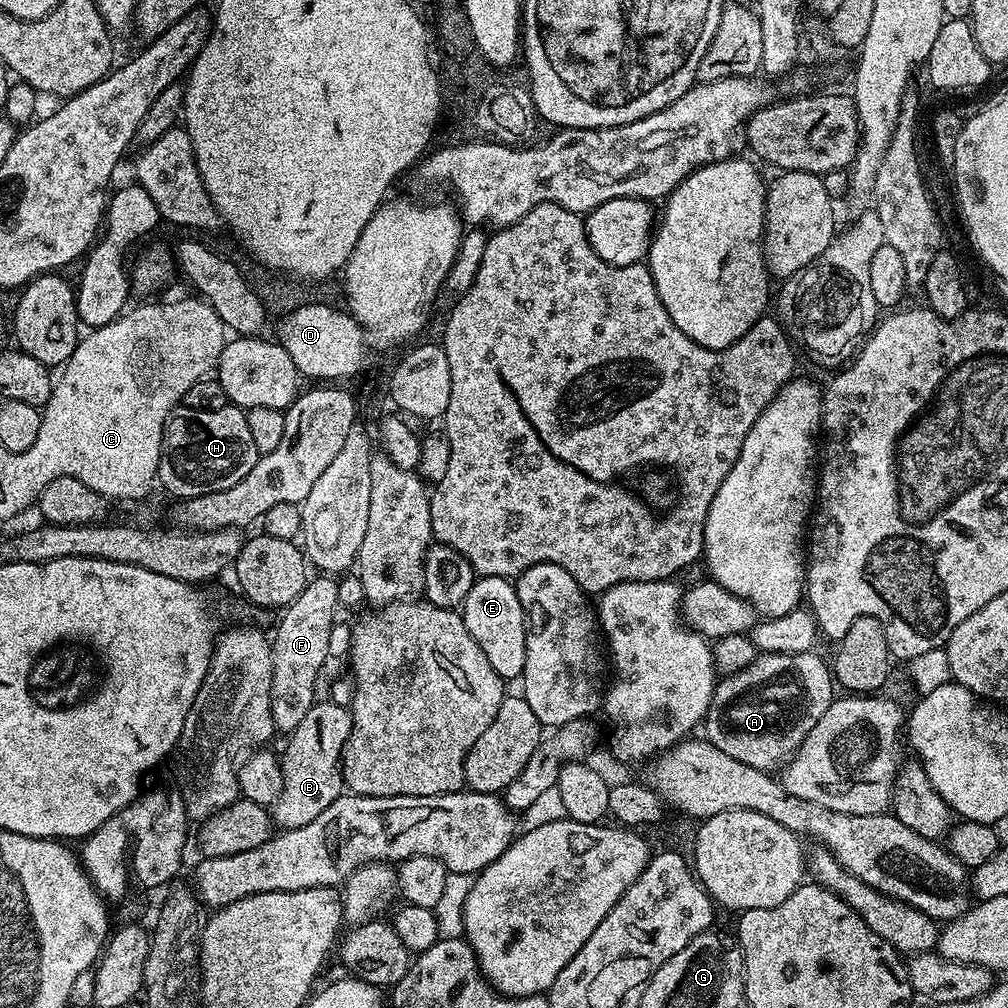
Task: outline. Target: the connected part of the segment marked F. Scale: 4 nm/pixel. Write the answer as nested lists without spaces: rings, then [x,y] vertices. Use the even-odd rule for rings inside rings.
[[[316,574],[308,581],[308,585],[294,598],[294,602],[283,609],[280,625],[276,628],[276,636],[272,642],[272,717],[276,723],[277,733],[290,734],[306,718],[306,710],[310,710],[317,703],[316,683],[320,680],[320,671],[328,660],[328,647],[332,644],[332,623],[336,620],[336,608],[341,607],[340,586],[331,575]]]

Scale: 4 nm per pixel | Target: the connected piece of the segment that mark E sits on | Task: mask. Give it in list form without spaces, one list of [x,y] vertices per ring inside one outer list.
[[[507,576],[476,578],[473,585],[470,586],[469,593],[464,598],[462,615],[466,622],[466,630],[470,630],[470,638],[474,638],[474,642],[478,642],[478,646],[482,646],[482,654],[486,654],[490,666],[494,666],[494,674],[498,674],[505,682],[519,681],[526,663],[527,626],[524,624],[523,608],[516,593],[515,583]]]

